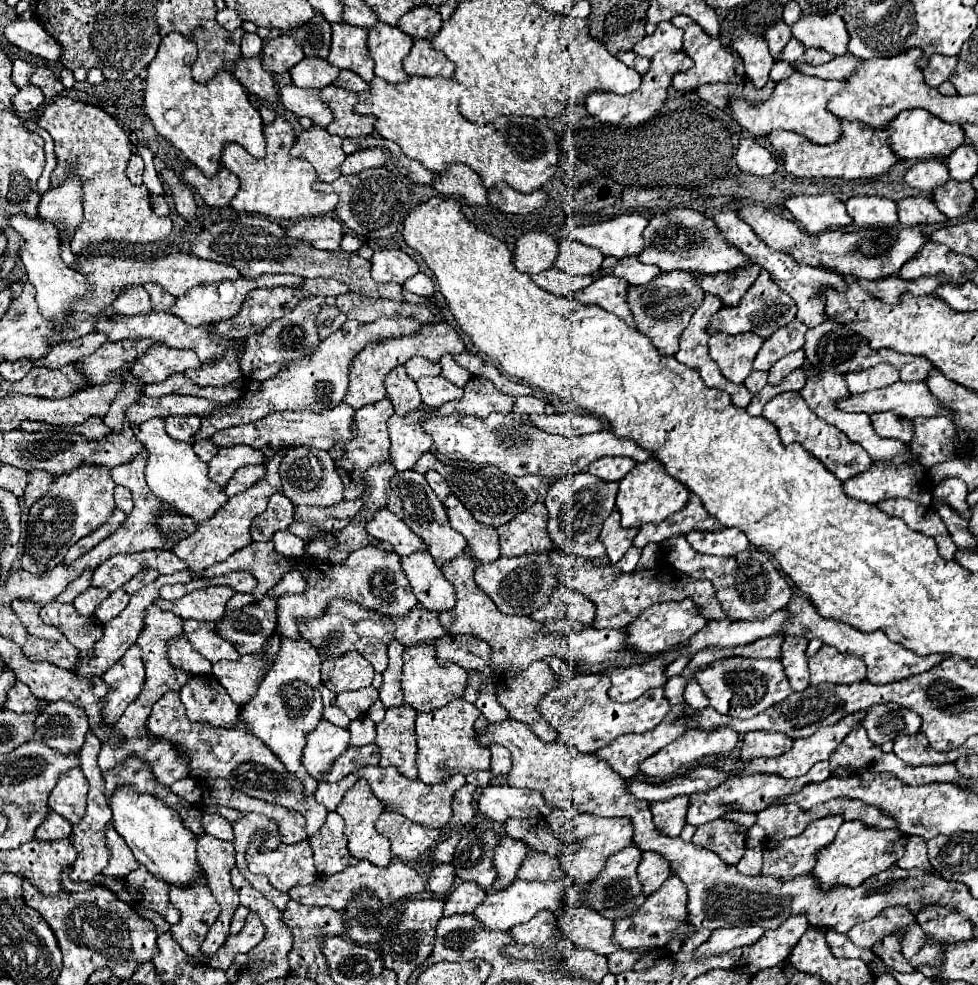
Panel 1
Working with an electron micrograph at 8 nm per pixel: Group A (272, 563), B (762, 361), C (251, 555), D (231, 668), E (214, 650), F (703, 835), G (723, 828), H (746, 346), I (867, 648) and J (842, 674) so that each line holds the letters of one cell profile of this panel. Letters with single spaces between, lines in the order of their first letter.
A C
B
D
E
F G
H
I
J

